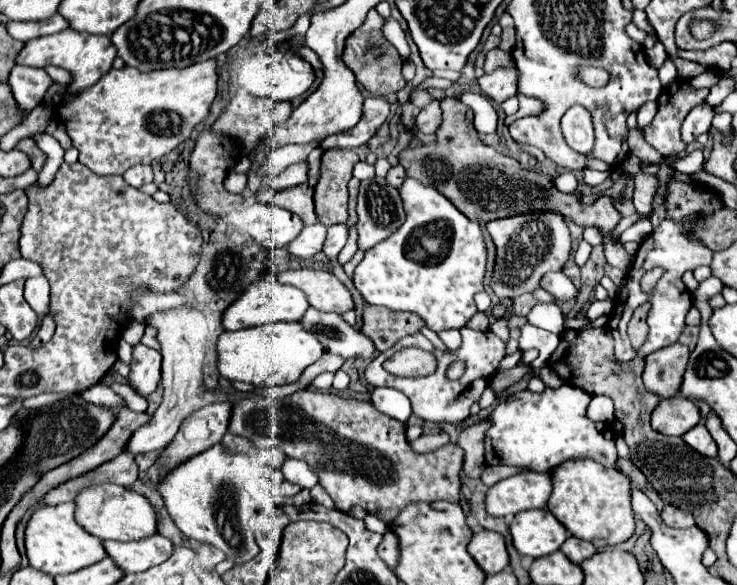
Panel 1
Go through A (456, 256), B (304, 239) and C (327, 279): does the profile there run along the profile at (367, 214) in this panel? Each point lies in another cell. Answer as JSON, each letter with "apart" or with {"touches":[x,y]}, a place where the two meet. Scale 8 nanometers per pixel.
{"A":{"touches":[397,227]},"B":"apart","C":"apart"}

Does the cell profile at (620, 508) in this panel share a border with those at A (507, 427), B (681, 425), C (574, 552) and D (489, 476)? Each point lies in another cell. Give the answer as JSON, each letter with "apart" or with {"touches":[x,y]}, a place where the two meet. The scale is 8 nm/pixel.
{"A":{"touches":[584,458]},"B":"apart","C":{"touches":[585,540]},"D":"apart"}

